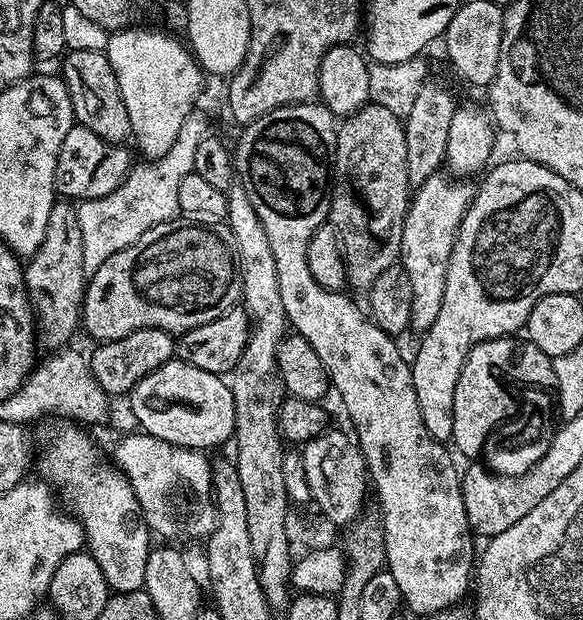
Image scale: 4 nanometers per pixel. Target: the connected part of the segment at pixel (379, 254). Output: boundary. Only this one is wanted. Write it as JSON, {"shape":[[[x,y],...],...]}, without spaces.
{"shape":[[[369,103],[363,105],[352,116],[343,118],[336,131],[331,198],[332,206],[328,208],[328,221],[340,237],[340,247],[344,250],[344,276],[347,284],[353,285],[356,289],[371,290],[374,279],[378,279],[378,275],[382,275],[386,267],[399,262],[404,220],[410,204],[404,122],[386,107]]]}

